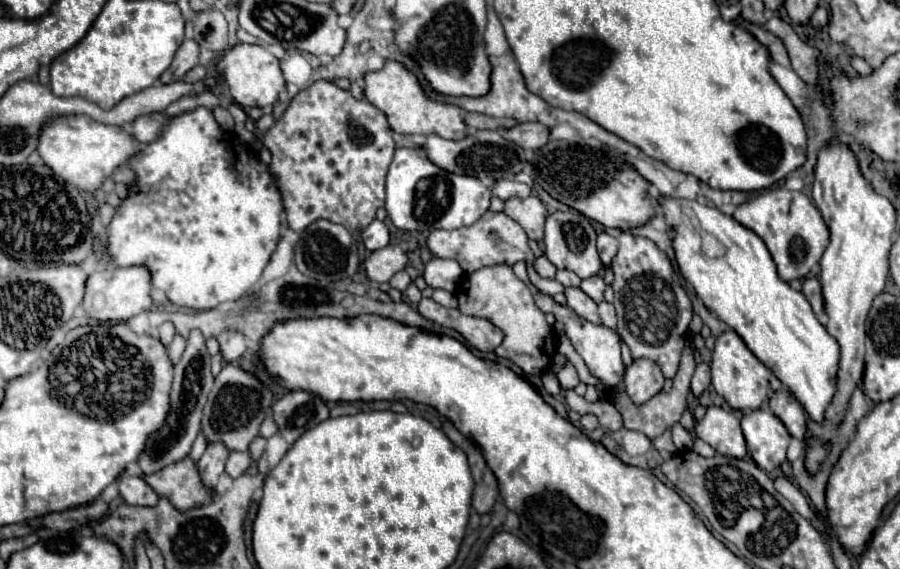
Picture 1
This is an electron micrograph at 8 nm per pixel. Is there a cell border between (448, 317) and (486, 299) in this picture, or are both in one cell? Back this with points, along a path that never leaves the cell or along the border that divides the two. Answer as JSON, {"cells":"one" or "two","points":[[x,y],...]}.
{"cells":"two","points":[[459,309],[460,312],[468,316],[485,318],[502,330],[504,339],[495,351]]}

